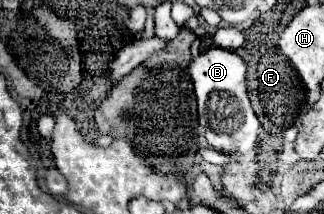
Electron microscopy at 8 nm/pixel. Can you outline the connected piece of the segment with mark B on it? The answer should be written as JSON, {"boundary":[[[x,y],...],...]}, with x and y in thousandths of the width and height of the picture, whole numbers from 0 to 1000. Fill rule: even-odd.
{"boundary":[[[651,224],[627,243],[620,262],[596,271],[583,290],[583,355],[602,383],[602,449],[614,486],[614,579],[633,607],[633,645],[645,682],[664,701],[713,701],[713,645],[719,682],[744,682],[744,720],[775,720],[799,664],[806,570],[787,542],[762,402],[756,402],[756,290],[738,252],[688,224]]]}

